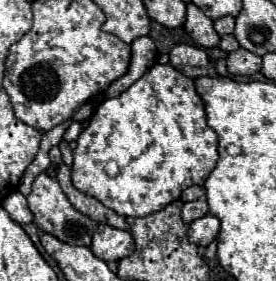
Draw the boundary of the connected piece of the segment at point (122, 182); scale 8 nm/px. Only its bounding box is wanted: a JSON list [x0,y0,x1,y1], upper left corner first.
[71,63,217,217]

